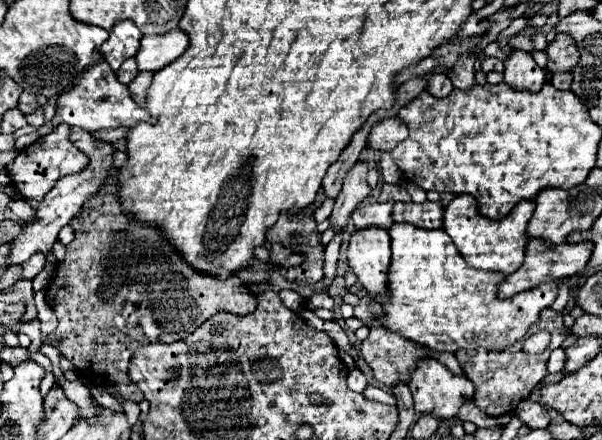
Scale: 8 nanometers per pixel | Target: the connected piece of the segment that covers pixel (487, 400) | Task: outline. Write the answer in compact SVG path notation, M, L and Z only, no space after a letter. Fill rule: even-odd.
M558 313L558 317L554 315L554 321L548 323L548 325L534 325L534 329L548 329L552 333L552 341L550 345L538 353L538 355L532 355L532 353L526 353L522 351L522 343L516 343L508 349L502 349L502 351L484 351L484 349L476 349L476 351L466 351L466 349L458 349L454 355L458 359L458 363L462 365L466 377L474 383L476 387L476 395L474 395L474 403L490 417L500 417L500 415L506 415L510 411L514 411L524 399L530 397L532 389L548 375L546 371L546 363L548 363L548 357L554 349L558 349L562 345L562 341L572 333L570 329L566 329L564 325L564 317L562 313Z

